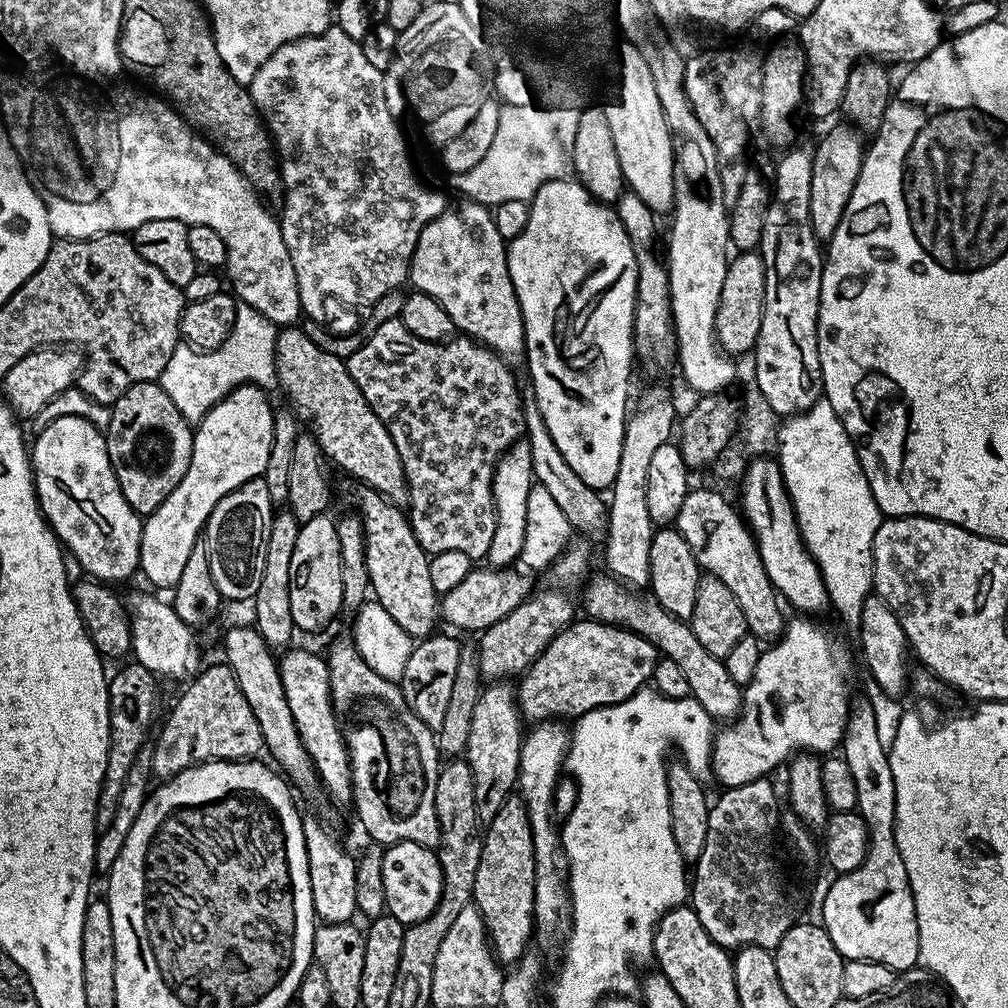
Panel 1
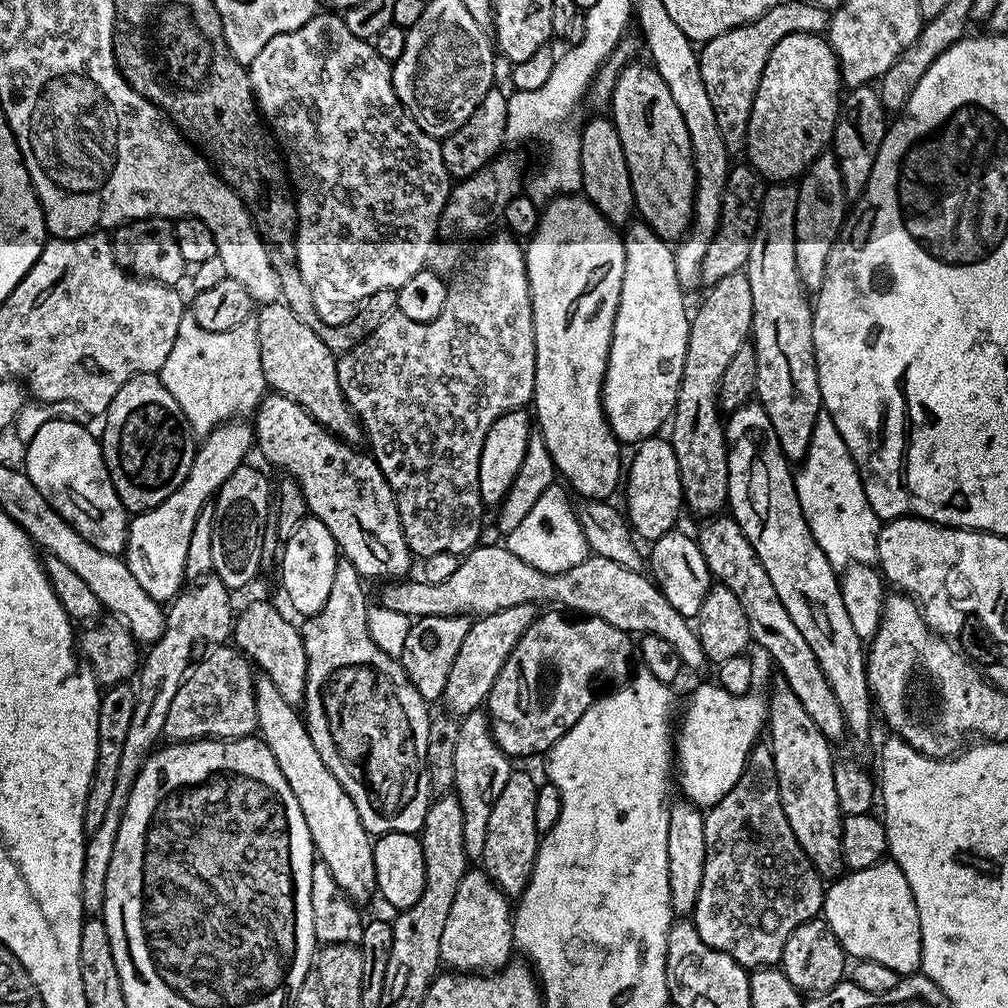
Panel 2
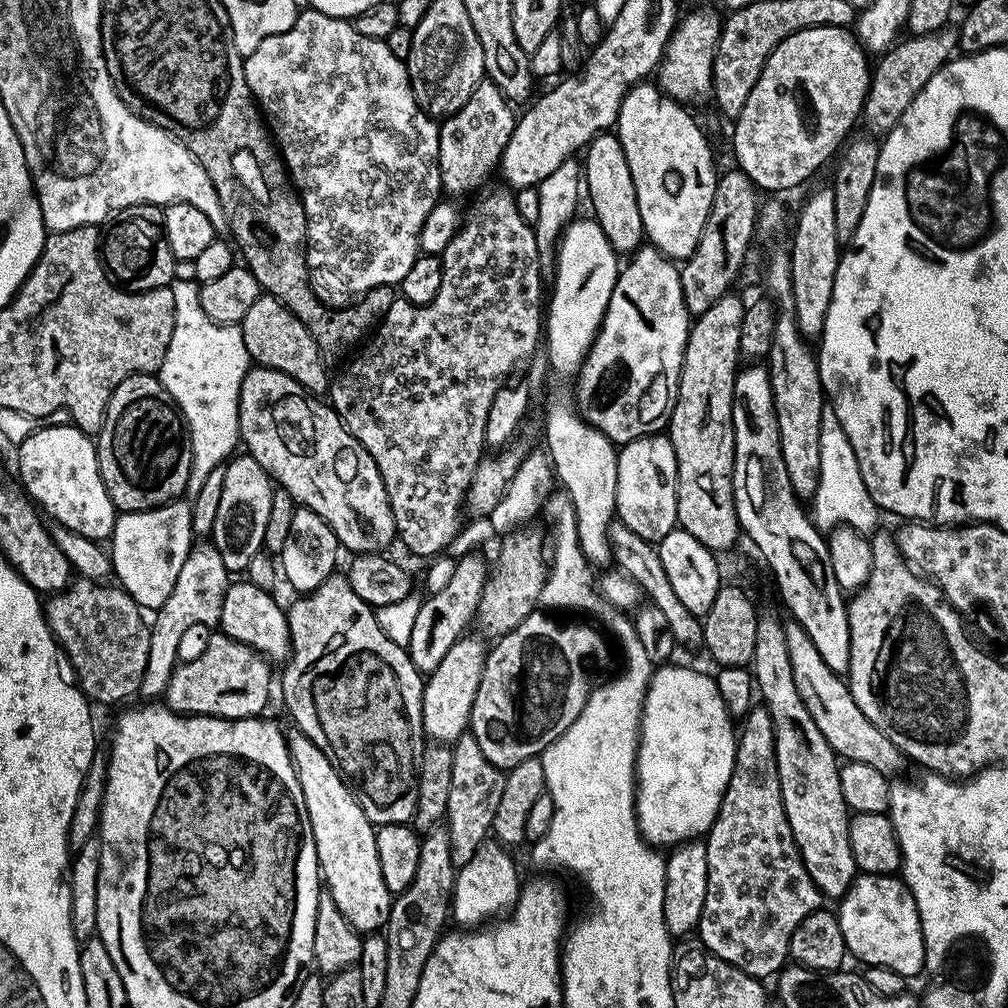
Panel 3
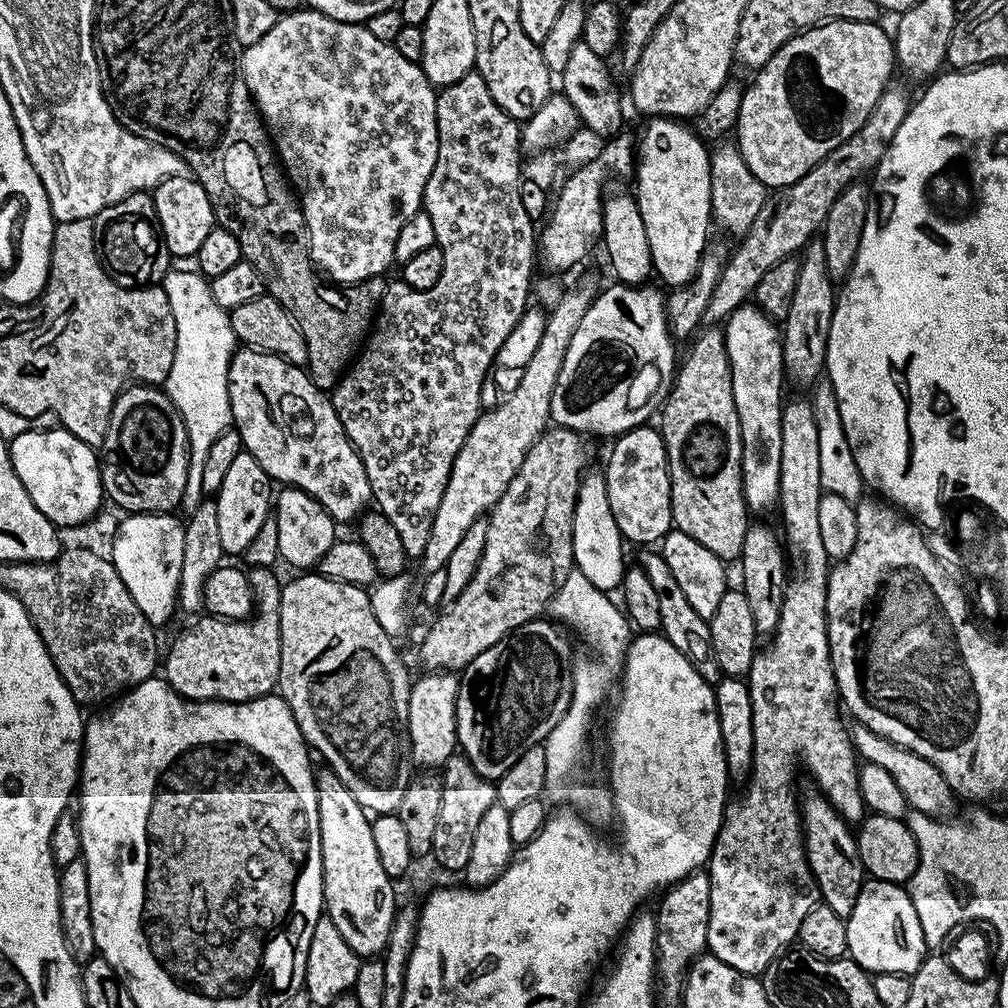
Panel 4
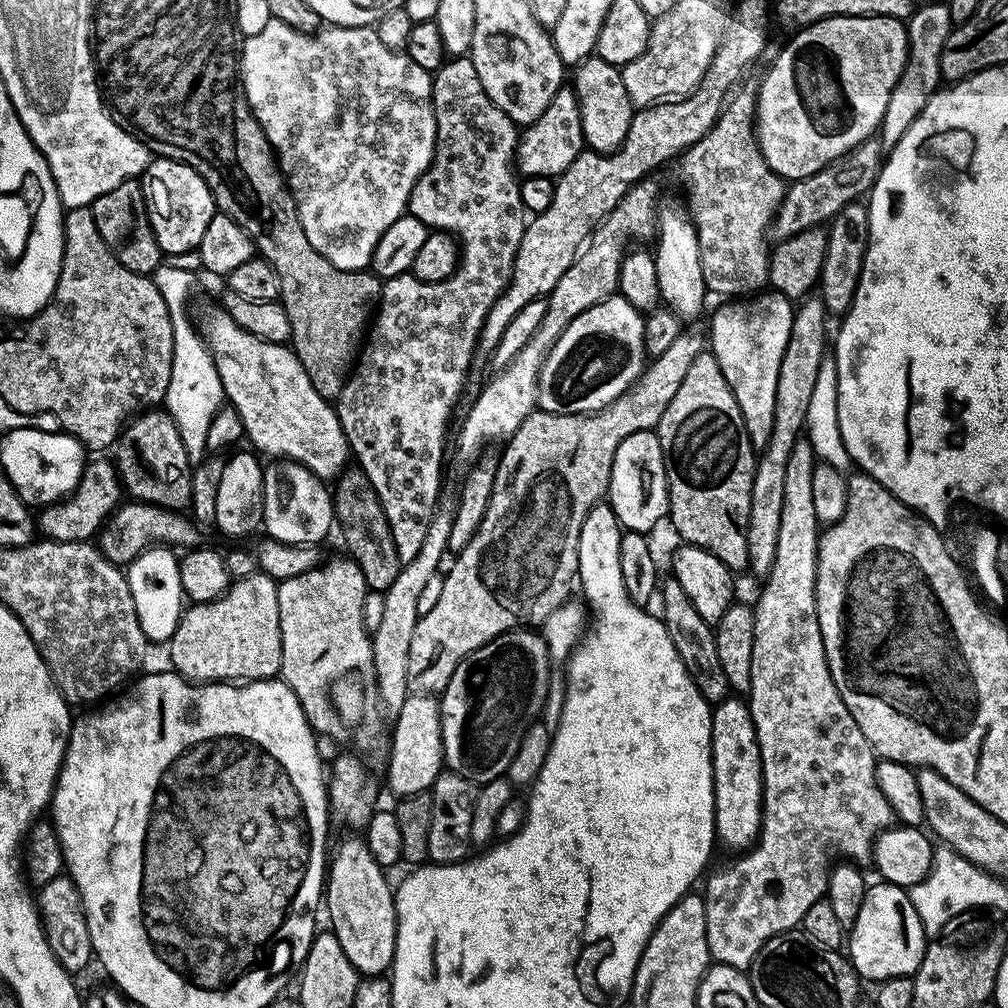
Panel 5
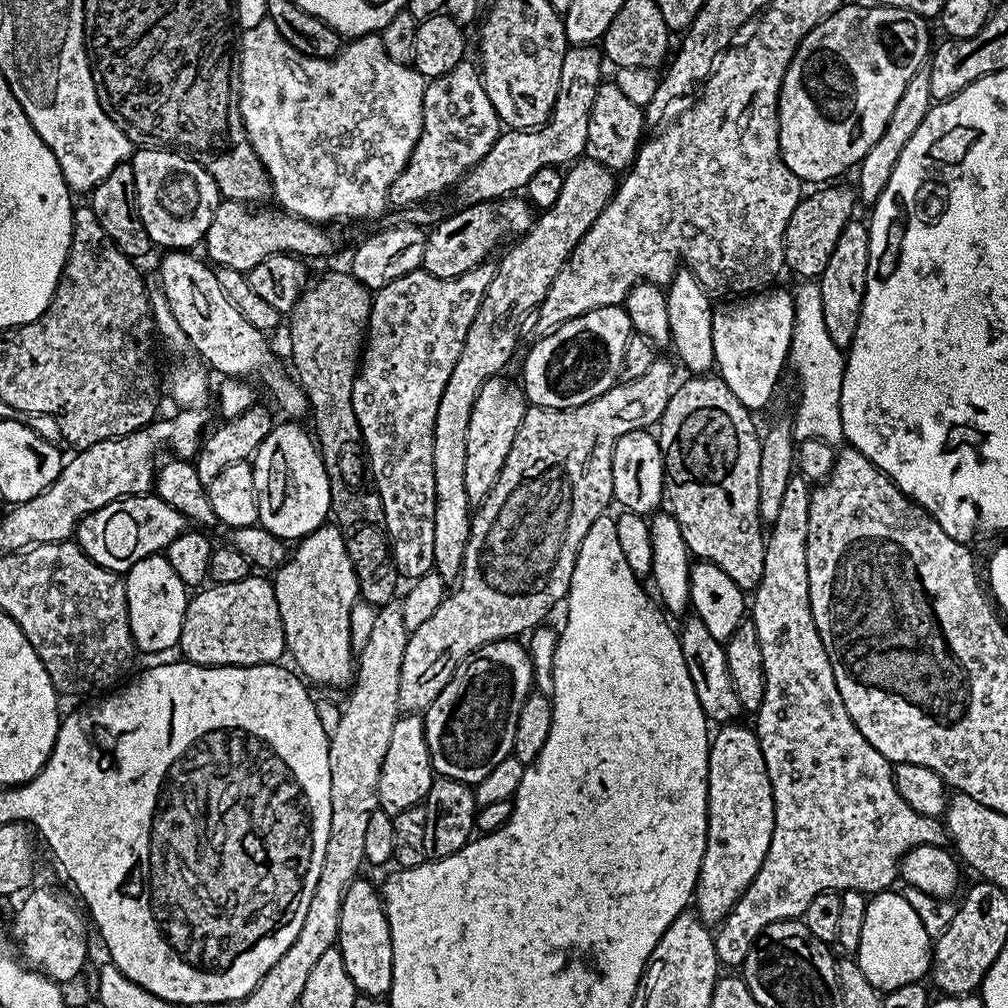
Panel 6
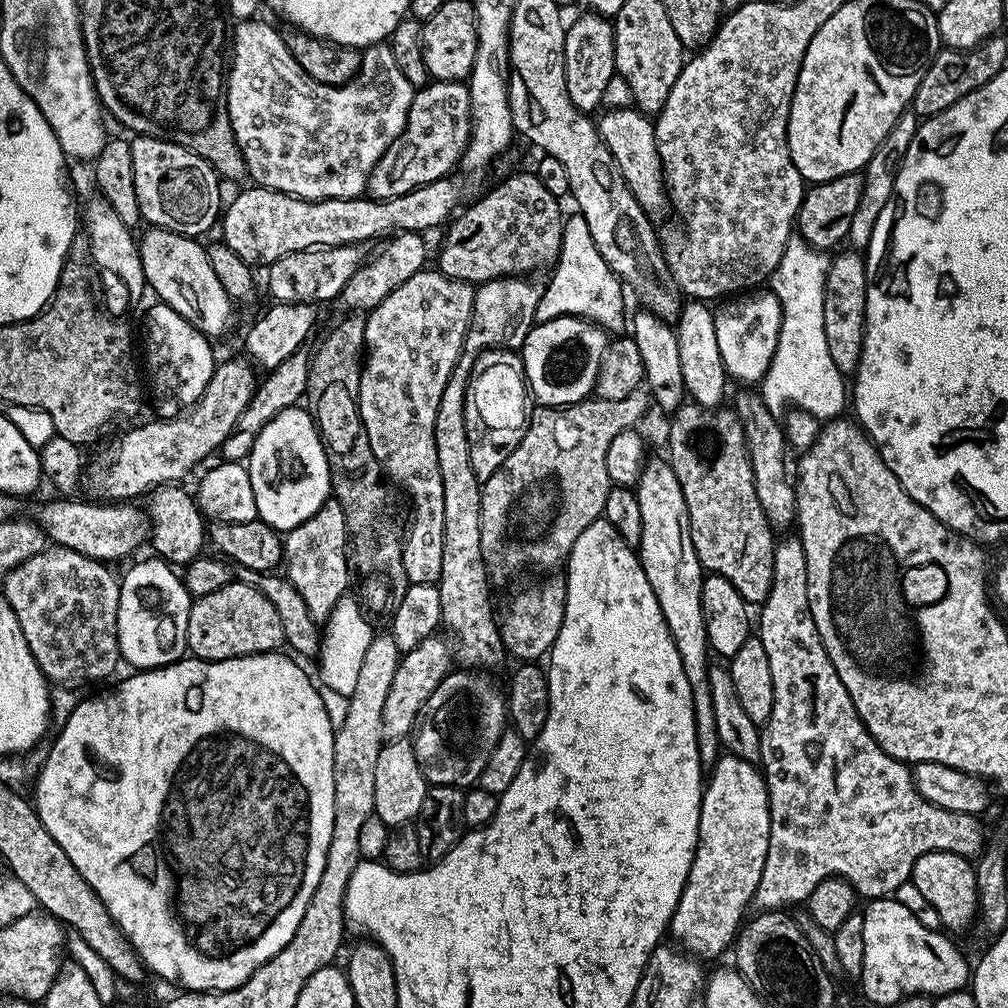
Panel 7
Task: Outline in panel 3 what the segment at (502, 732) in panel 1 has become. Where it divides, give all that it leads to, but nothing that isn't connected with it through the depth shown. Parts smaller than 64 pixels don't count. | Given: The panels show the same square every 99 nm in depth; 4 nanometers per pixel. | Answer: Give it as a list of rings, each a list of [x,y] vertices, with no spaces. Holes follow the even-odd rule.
[[[471,731],[462,733],[451,745],[451,749],[454,754],[454,766],[450,769],[450,806],[446,827],[450,838],[450,858],[459,870],[462,866],[466,866],[466,862],[470,862],[470,858],[474,858],[478,846],[482,846],[482,842],[489,839],[494,813],[498,810],[498,802],[502,798],[505,773],[496,768],[494,762],[486,758],[486,754],[482,754],[482,750],[478,747],[478,738],[474,738]]]

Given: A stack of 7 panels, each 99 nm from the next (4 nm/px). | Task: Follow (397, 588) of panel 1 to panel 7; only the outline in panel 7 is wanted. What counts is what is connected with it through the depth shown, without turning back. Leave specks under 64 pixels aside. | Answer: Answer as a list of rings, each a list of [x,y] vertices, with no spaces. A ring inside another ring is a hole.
[[[149,227],[144,237],[140,236],[139,250],[145,282],[157,292],[159,299],[170,305],[182,318],[186,318],[203,336],[217,338],[232,324],[234,301],[222,290],[222,282],[210,267],[208,249],[199,239],[183,236],[165,228]]]

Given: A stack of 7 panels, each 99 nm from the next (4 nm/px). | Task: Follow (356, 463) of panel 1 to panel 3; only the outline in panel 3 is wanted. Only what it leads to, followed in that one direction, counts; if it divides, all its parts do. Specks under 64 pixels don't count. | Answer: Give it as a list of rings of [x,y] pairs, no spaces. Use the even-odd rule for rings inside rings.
[[[261,294],[258,302],[250,306],[246,318],[240,323],[242,342],[246,342],[249,361],[255,362],[261,368],[273,368],[298,382],[307,392],[324,394],[330,388],[330,375],[324,369],[326,357],[320,352],[320,347],[314,342],[310,330],[302,326],[302,322],[278,298]]]

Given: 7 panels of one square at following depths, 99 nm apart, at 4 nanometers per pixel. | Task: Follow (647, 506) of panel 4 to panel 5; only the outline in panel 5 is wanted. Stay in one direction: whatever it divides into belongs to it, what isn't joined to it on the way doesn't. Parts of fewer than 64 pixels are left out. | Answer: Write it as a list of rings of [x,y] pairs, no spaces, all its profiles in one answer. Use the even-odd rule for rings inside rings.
[[[655,431],[630,434],[630,438],[626,438],[626,442],[622,442],[622,446],[618,446],[618,450],[614,454],[614,466],[610,470],[610,486],[606,502],[614,510],[621,529],[630,532],[651,533],[651,528],[660,519],[668,516],[668,475],[664,469],[662,446]]]

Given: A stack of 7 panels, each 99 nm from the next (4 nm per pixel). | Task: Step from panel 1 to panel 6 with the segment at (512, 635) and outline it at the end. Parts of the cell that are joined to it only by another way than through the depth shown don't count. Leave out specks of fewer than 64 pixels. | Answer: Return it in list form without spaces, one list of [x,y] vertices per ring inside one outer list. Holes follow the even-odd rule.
[[[401,714],[394,722],[394,734],[390,734],[390,746],[386,746],[386,758],[382,758],[382,770],[378,774],[378,808],[388,816],[397,816],[402,810],[421,803],[428,795],[434,779],[430,750],[426,746],[424,721],[416,714]]]

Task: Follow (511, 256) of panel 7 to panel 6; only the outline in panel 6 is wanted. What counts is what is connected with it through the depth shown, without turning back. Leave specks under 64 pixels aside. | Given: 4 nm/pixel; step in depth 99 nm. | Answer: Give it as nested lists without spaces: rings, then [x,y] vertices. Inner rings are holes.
[[[513,194],[495,202],[468,204],[461,212],[448,216],[440,225],[427,233],[428,241],[424,251],[423,271],[443,280],[452,280],[455,276],[474,270],[485,263],[503,236],[519,237],[528,231],[534,223],[534,208],[527,199]],[[437,227],[437,228],[436,228]],[[436,228],[436,229],[435,229]]]

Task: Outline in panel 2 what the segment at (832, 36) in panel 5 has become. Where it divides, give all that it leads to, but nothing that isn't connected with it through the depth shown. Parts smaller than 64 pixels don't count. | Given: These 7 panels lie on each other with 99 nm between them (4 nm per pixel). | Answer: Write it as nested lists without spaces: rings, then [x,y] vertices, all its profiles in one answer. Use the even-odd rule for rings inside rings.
[[[795,32],[782,38],[782,42],[774,46],[762,70],[762,82],[758,82],[758,90],[754,94],[754,106],[750,110],[746,141],[747,163],[751,164],[765,181],[795,181],[812,163],[813,158],[829,147],[832,131],[836,128],[836,121],[840,119],[842,107],[840,88],[842,89],[840,63],[823,35]]]

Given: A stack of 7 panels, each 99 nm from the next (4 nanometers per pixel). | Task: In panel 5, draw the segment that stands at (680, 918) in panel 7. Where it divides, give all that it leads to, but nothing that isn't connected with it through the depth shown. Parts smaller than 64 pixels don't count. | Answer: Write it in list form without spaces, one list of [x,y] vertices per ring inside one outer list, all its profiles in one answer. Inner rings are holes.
[[[743,699],[721,700],[712,708],[712,777],[714,778],[717,841],[721,845],[724,843],[728,848],[747,850],[753,847],[760,839],[760,823],[764,817],[764,775],[758,734],[754,730],[754,718]]]

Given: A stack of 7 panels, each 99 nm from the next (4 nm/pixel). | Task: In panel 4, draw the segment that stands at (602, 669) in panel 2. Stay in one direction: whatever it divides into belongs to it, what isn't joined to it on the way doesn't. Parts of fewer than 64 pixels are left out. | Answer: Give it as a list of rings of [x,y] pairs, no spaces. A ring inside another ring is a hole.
[[[548,618],[526,622],[490,646],[490,650],[482,650],[474,662],[462,669],[456,699],[456,743],[474,770],[482,774],[482,778],[493,782],[500,780],[502,774],[506,774],[506,770],[510,770],[510,766],[514,766],[514,762],[526,754],[526,750],[543,744],[550,730],[558,726],[562,714],[566,714],[572,701],[574,648],[568,645],[567,638],[559,630]]]

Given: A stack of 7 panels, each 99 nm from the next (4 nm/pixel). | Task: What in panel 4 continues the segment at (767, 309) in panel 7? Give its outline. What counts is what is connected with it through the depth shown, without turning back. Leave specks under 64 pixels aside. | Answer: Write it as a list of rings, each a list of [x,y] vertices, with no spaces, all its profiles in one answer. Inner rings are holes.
[[[755,303],[743,304],[734,310],[722,325],[726,354],[730,358],[732,371],[732,393],[734,406],[738,410],[738,426],[742,430],[742,486],[744,501],[753,513],[764,512],[767,508],[775,509],[780,498],[780,471],[782,470],[782,418],[780,410],[782,399],[780,391],[786,385],[784,374],[784,355],[782,354],[781,329],[777,321],[767,312],[757,308]]]

